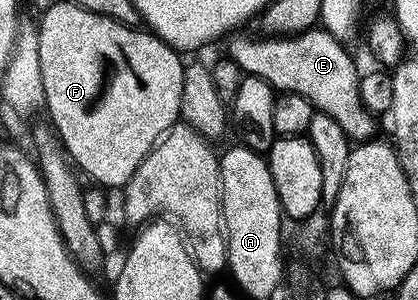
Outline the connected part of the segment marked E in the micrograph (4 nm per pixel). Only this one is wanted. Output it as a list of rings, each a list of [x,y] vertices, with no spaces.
[[[315,28],[303,34],[258,38],[249,38],[242,33],[246,32],[235,33],[225,43],[225,53],[233,62],[240,64],[243,75],[264,80],[283,94],[304,96],[304,100],[311,102],[317,113],[332,116],[332,120],[344,128],[351,143],[357,144],[375,137],[375,115],[366,110],[360,100],[360,70],[354,67],[349,52],[344,48],[346,46],[329,31]]]

